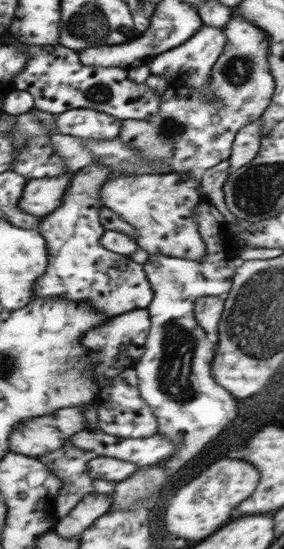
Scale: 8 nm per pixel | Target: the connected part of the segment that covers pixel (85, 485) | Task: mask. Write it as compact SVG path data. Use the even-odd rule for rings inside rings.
M69 442L62 446L59 452L55 450L55 452L41 455L43 464L47 468L51 468L50 471L57 474L57 478L63 482L63 486L57 494L54 509L58 518L64 517L81 500L83 495L103 492L113 496L109 492L113 492L115 482L93 480L85 474L85 464L97 456L99 455L91 454L91 452L81 452L73 444L69 446Z

